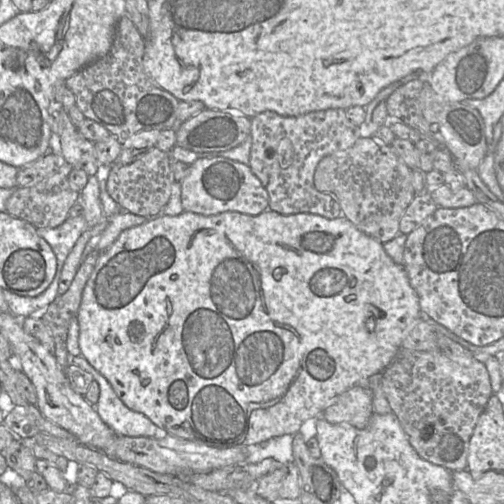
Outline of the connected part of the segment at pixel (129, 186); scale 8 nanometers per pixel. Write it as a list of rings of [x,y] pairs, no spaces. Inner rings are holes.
[[[155,146],[133,163],[111,165],[107,180],[108,194],[119,205],[120,210],[142,217],[157,216],[162,213],[170,198],[175,182],[173,176],[175,162],[177,160],[171,151],[163,152]]]

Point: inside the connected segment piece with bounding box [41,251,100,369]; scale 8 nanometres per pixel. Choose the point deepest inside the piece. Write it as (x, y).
(58, 315)

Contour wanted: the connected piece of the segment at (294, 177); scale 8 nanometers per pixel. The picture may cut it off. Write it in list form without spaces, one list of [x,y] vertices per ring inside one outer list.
[[[333,108],[312,111],[298,116],[281,116],[273,111],[265,111],[251,118],[252,147],[249,167],[267,190],[269,210],[279,214],[311,213],[327,219],[342,215],[342,209],[334,195],[318,191],[314,186],[314,172],[325,156],[344,151],[364,135],[362,126],[351,122],[344,109]]]

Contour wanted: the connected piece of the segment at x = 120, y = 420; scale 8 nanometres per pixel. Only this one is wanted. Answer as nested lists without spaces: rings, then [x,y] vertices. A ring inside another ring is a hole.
[[[82,356],[75,365],[89,372],[100,387],[100,395],[94,405],[103,422],[117,436],[153,437],[158,432],[155,425],[143,413],[128,408],[116,395],[109,381]]]

